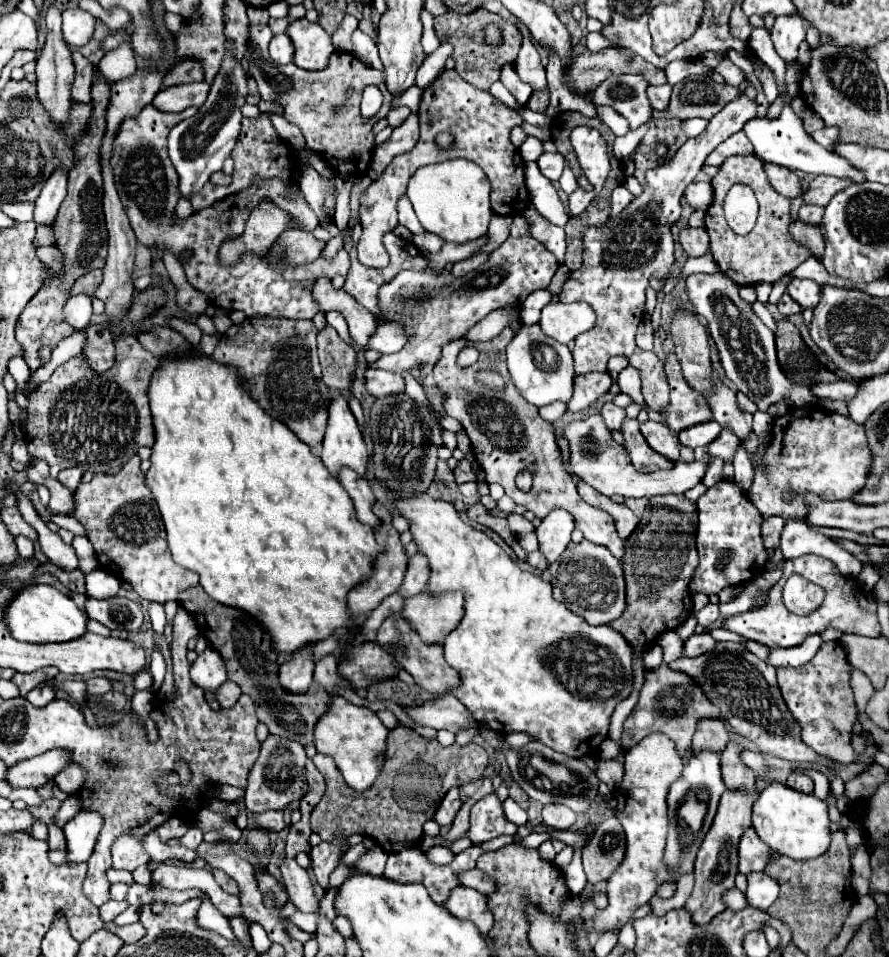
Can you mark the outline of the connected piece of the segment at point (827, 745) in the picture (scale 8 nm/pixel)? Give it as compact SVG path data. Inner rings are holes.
M824 642L818 654L800 668L776 668L778 686L788 710L802 724L802 740L820 756L836 760L840 764L856 762L852 750L852 726L858 710L850 688L852 666L846 660L846 652L840 642Z

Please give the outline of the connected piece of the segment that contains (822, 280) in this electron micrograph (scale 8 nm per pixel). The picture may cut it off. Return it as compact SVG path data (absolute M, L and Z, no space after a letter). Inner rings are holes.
M810 256L806 262L802 262L796 270L792 270L794 278L810 278L818 284L834 284L834 278L826 272L824 264L820 260L816 260L814 256Z

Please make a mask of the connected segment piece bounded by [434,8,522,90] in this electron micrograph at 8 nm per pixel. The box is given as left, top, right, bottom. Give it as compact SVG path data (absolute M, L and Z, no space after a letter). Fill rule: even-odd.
M484 8L476 10L472 14L456 14L448 12L442 16L434 18L434 30L440 38L440 42L450 42L454 46L454 62L456 62L456 72L460 78L470 82L476 88L488 90L494 82L500 78L500 71L505 64L514 63L522 43L522 35L513 24L504 21L498 14L492 13ZM498 22L503 36L503 44L500 49L484 46L484 28L486 24Z

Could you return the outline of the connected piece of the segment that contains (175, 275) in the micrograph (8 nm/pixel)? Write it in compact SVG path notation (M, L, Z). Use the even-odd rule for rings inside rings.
M166 252L163 254L163 264L168 270L168 276L176 288L176 304L186 312L186 314L204 314L206 306L208 306L208 300L202 292L190 288L186 276L184 276L184 270L182 270L182 264L172 256L172 252Z

